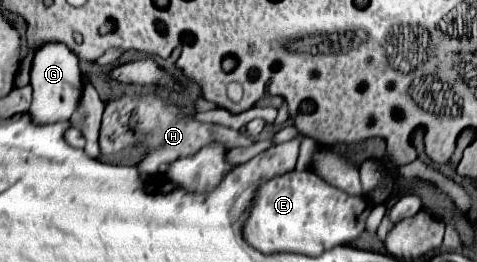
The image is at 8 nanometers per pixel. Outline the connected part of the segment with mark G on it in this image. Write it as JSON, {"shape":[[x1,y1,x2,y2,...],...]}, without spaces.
{"shape":[[53,41,43,43,41,47,35,49,29,77,33,87,33,103,29,113,33,115,33,119,37,123,53,123,53,121,71,119,83,91,77,55,71,49,67,49,65,43,53,43]]}

